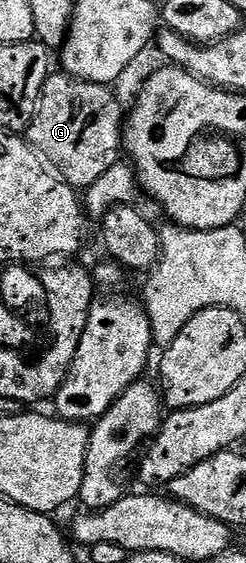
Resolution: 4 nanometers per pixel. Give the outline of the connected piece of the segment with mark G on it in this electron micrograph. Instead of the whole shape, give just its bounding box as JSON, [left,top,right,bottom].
[26,74,126,189]

